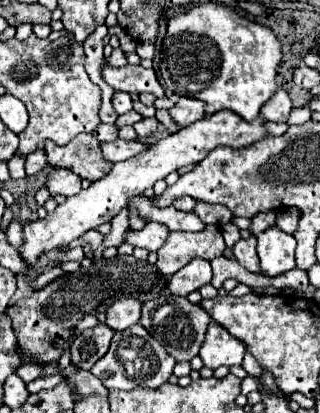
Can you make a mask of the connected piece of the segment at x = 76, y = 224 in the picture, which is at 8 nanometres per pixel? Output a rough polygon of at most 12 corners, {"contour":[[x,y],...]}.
{"contour":[[221,110],[113,164],[105,178],[23,226],[21,256],[67,246],[131,196],[265,124]]}

